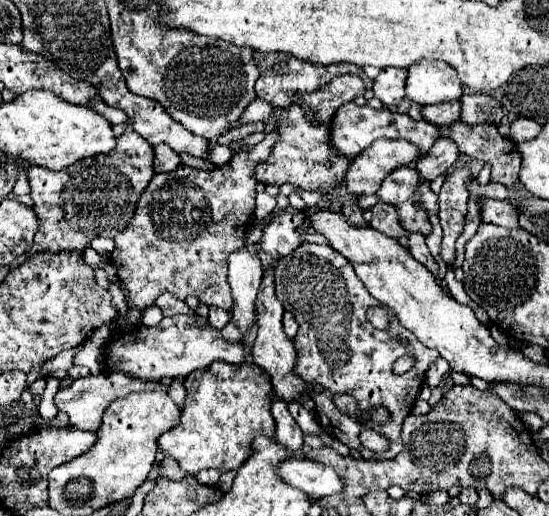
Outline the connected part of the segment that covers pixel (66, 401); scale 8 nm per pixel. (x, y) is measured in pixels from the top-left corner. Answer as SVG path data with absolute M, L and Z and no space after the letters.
M108 372L108 374L98 374L98 376L86 376L86 378L78 378L72 382L72 386L60 390L54 398L58 410L66 412L70 418L70 426L80 428L80 430L92 430L96 432L102 426L102 414L106 410L106 406L110 406L110 402L114 402L116 398L128 396L130 392L144 392L144 390L168 390L170 386L162 384L162 382L142 382L138 378L128 378L128 374L122 372Z

